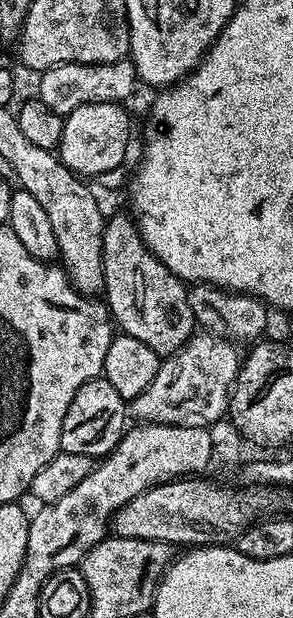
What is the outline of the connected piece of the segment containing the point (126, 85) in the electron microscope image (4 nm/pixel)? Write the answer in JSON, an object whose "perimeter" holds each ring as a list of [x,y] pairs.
{"perimeter":[[[129,57],[115,63],[58,63],[54,67],[47,67],[37,79],[37,98],[42,99],[50,109],[56,109],[56,113],[64,117],[70,115],[72,109],[76,109],[82,103],[122,103],[140,87],[134,60]]]}

